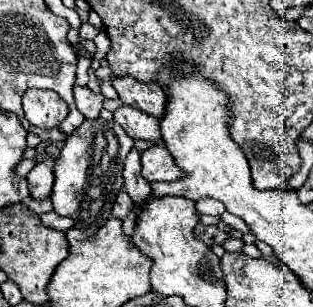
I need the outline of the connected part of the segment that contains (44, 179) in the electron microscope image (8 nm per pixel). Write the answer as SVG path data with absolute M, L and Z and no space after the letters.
M46 149L47 158L44 162L38 162L32 172L26 176L28 180L28 190L30 190L30 196L34 200L44 200L50 196L52 192L52 186L54 186L54 172L52 172L52 166L54 166L56 158L60 156L59 149Z

